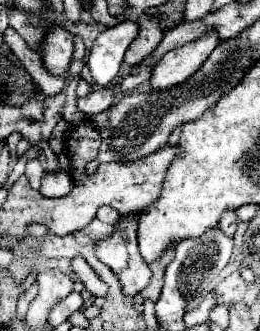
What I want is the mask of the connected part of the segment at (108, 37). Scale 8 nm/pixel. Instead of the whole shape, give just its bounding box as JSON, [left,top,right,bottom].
[87,20,139,86]

